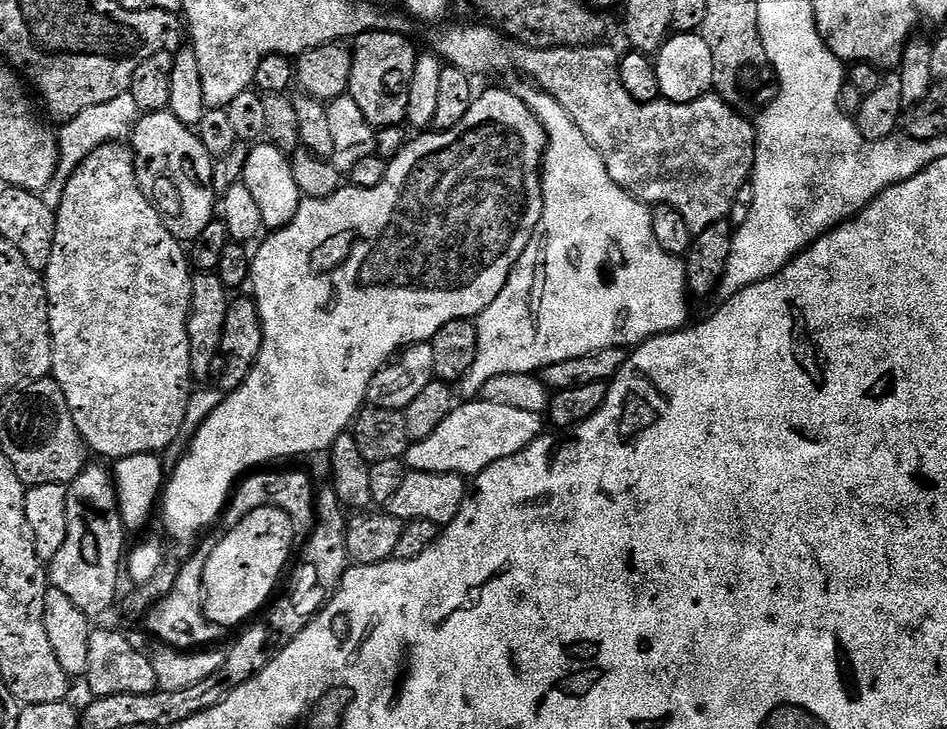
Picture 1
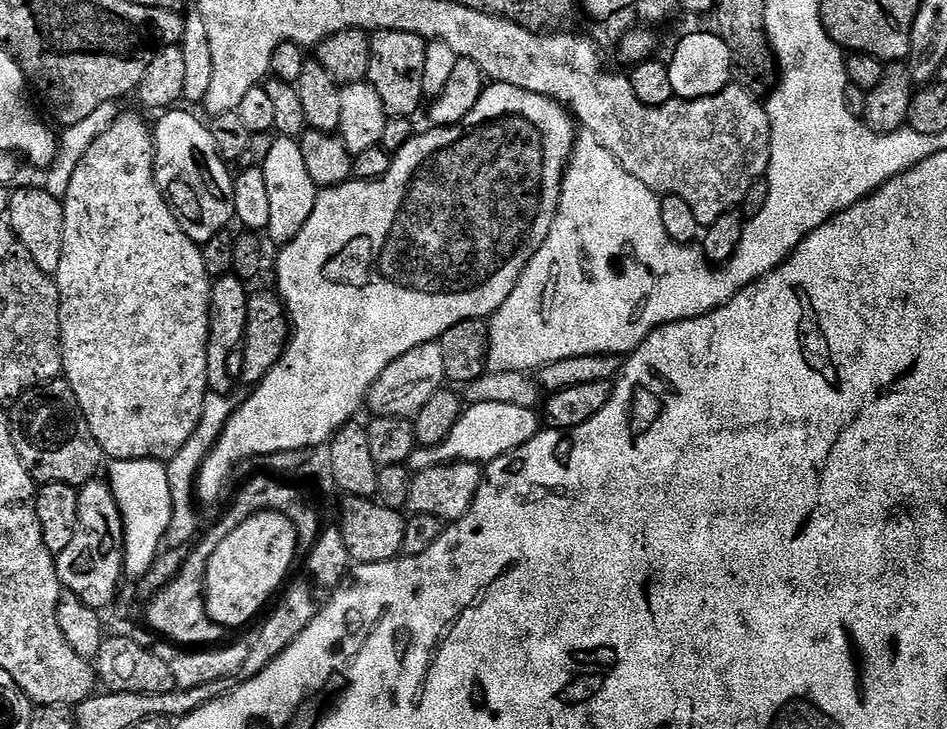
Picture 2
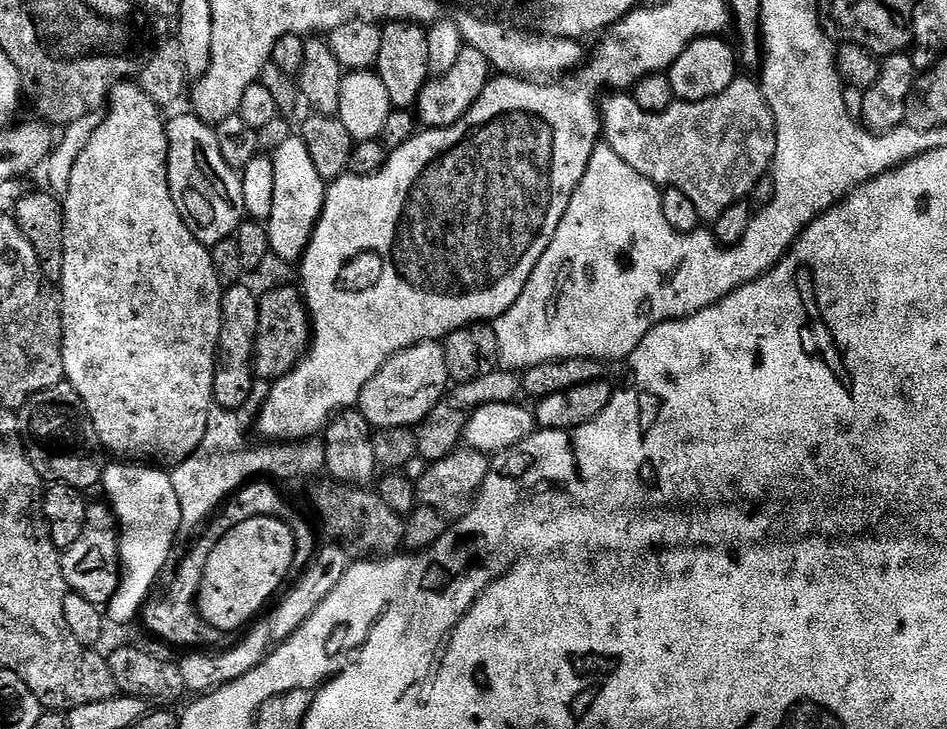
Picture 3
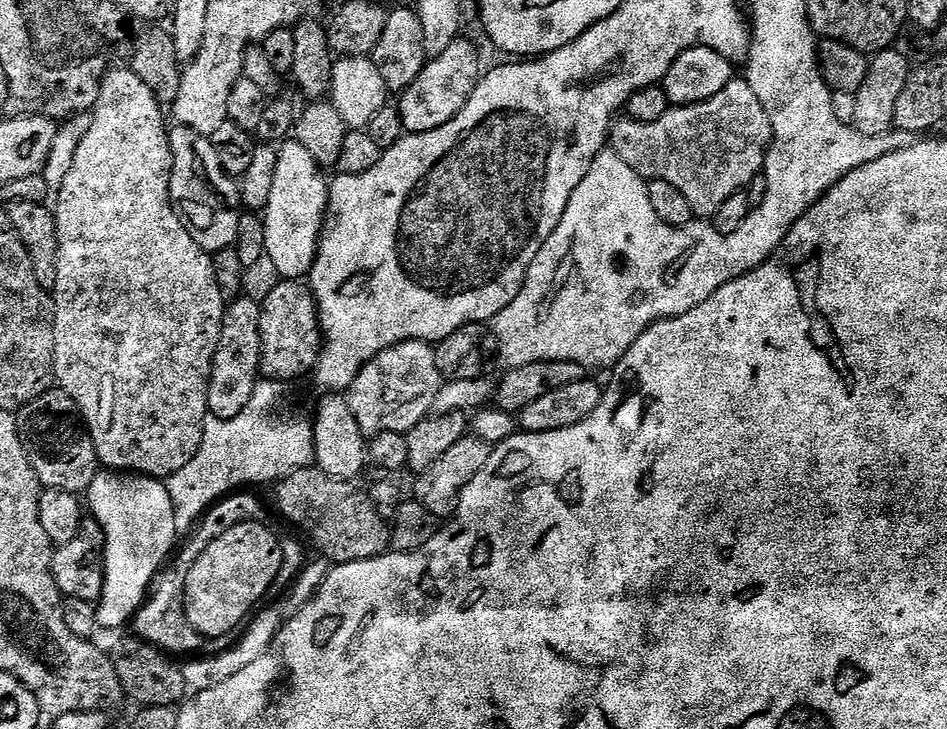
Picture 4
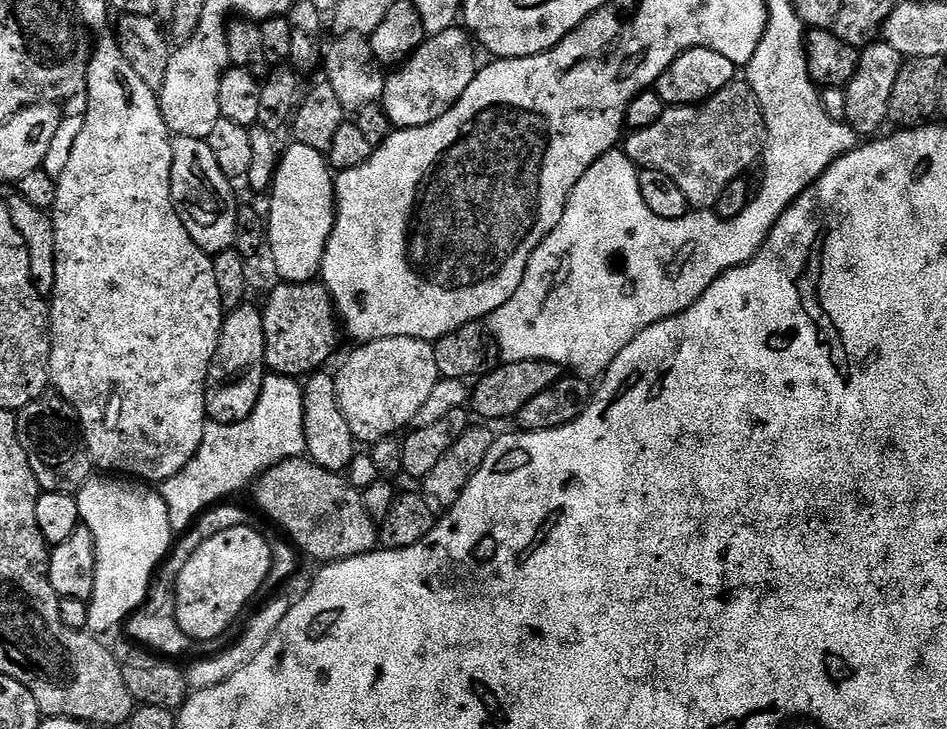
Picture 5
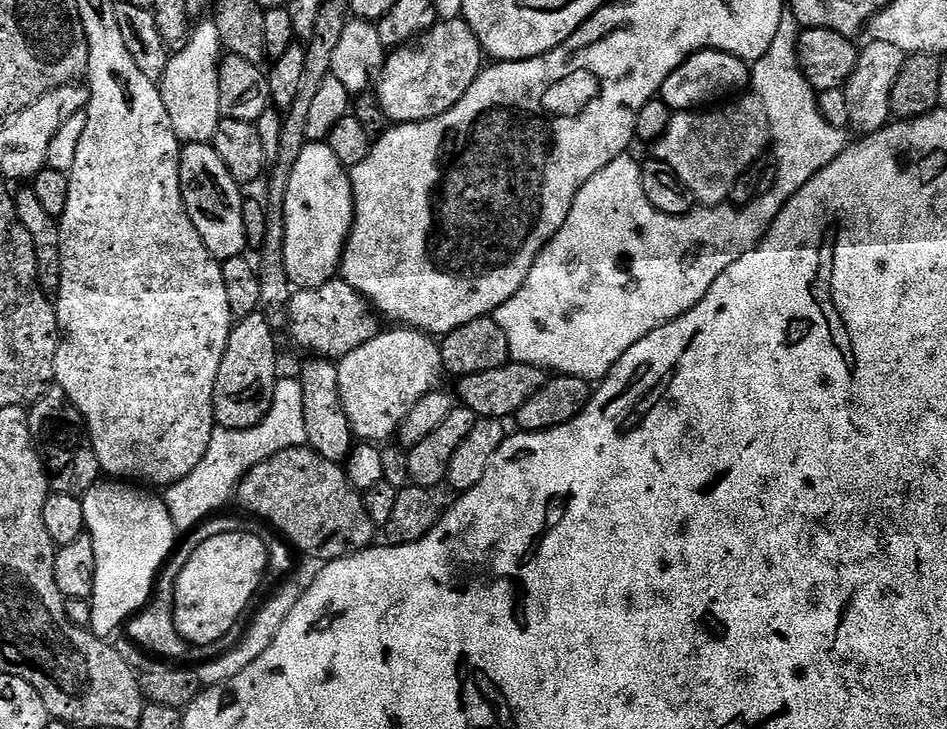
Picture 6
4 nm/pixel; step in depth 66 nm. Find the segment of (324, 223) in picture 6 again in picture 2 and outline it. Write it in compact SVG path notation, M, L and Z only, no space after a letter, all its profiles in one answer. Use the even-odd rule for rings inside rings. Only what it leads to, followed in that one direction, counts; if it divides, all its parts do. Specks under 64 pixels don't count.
M280 136L274 140L269 156L262 163L262 171L266 178L266 191L270 194L270 222L266 236L276 246L283 246L294 239L302 226L306 226L306 218L310 218L314 210L318 189L306 171L299 143L291 136Z

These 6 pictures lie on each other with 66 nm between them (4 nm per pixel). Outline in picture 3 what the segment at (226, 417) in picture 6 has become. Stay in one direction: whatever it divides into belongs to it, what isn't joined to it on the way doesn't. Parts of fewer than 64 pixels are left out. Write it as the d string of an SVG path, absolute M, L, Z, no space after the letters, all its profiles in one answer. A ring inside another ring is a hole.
M244 282L223 289L220 297L220 341L216 347L216 373L212 387L212 399L217 408L240 410L245 407L243 404L249 403L254 383L252 349L256 343L259 305L257 293L252 293Z

